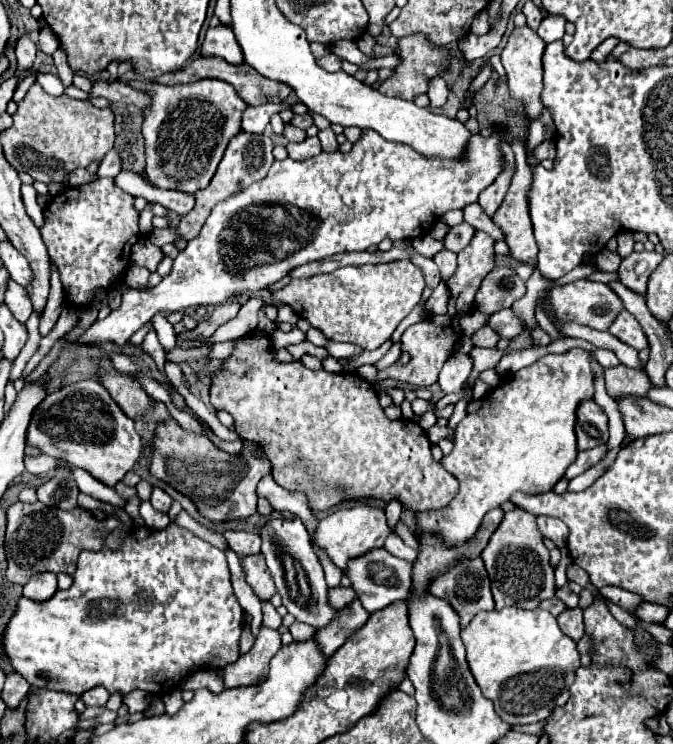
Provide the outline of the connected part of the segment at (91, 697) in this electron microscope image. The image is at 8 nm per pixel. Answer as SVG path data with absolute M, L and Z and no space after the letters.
M90 688L90 692L82 694L80 698L86 702L86 706L104 706L108 702L108 692L106 688Z

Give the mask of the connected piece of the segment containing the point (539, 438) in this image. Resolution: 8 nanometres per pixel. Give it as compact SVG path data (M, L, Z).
M572 348L564 354L548 354L536 360L534 364L504 378L490 392L484 406L478 412L468 414L458 424L458 430L454 432L456 434L454 450L440 460L440 464L458 478L460 482L458 496L446 508L416 512L414 514L416 536L420 538L422 534L428 536L436 534L446 546L462 546L478 532L486 512L500 508L504 502L510 500L514 492L534 496L552 490L554 484L564 476L566 468L576 460L576 434L574 434L576 406L580 404L580 400L590 400L592 396L594 396L594 376L588 352L582 348Z

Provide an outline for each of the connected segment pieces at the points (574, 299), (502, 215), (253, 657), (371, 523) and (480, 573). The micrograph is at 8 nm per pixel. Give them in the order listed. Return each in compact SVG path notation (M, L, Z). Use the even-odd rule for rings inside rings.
M576 280L564 286L554 286L542 300L540 308L546 312L546 316L562 322L576 322L582 326L590 326L596 330L608 330L616 314L622 310L622 300L612 292L608 284L602 282L592 282L592 280Z
M526 138L522 140L512 140L512 150L516 154L516 170L512 176L512 184L508 188L508 194L502 202L502 206L496 210L496 214L492 216L494 224L504 232L504 242L510 248L510 258L520 260L520 262L528 262L534 260L538 254L538 246L532 234L532 222L530 222L530 214L528 214L528 200L526 200L526 192L530 188L530 164L528 164L528 148L526 148Z
M262 626L258 640L250 648L250 652L242 654L234 664L228 664L224 668L226 688L262 682L268 674L268 662L278 652L280 646L282 646L280 634L276 630L268 630Z
M356 502L354 506L336 510L334 514L328 514L326 518L320 520L316 530L316 544L322 546L328 552L328 556L334 560L334 564L344 570L350 558L362 556L370 548L380 548L388 534L390 534L390 526L388 526L384 508L374 506L370 502Z
M480 558L464 560L450 572L438 576L430 584L430 594L452 604L462 628L466 628L480 610L494 610L490 580Z

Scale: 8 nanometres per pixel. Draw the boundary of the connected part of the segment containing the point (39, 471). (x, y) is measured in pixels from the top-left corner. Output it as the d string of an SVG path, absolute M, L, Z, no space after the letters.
M44 454L36 457L25 456L24 464L26 470L34 475L42 475L58 468L56 460Z

